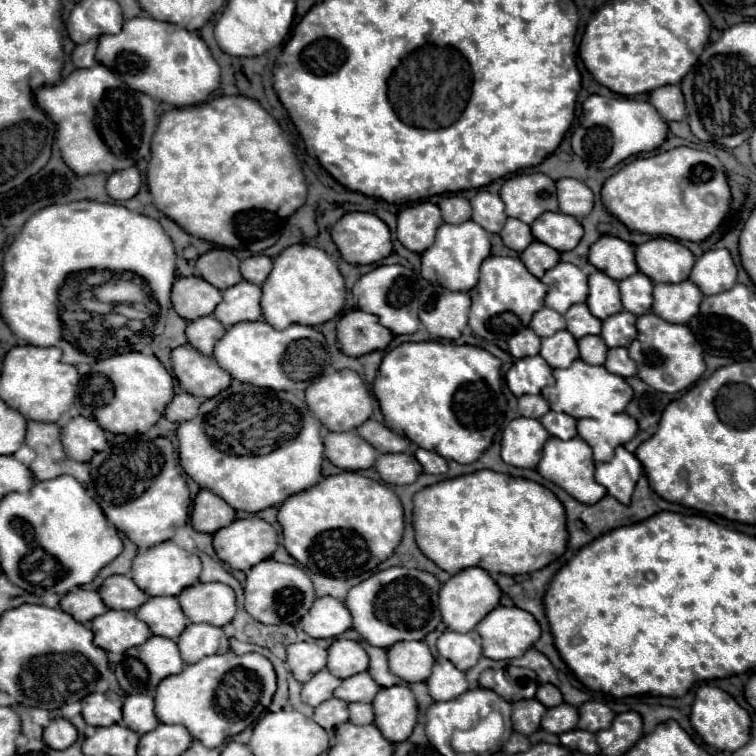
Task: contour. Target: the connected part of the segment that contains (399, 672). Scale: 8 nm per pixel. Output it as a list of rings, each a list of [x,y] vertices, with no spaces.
[[[401,641],[387,649],[389,669],[407,683],[425,681],[435,663],[425,641]]]

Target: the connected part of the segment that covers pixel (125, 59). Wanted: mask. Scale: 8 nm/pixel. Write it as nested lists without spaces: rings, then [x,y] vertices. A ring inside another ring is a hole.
[[[133,17],[125,21],[121,33],[101,35],[95,59],[129,87],[175,107],[201,103],[219,87],[219,65],[199,33],[151,17]]]

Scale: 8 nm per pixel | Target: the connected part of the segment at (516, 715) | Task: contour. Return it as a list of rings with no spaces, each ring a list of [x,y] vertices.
[[[537,699],[513,703],[513,729],[523,735],[531,735],[539,729],[539,721],[545,715],[545,707]]]

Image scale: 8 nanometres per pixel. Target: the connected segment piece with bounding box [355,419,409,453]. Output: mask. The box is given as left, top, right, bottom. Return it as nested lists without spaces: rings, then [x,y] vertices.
[[[367,419],[361,427],[355,429],[367,443],[371,443],[379,453],[403,453],[409,447],[409,439],[387,429],[383,423],[375,419]]]

